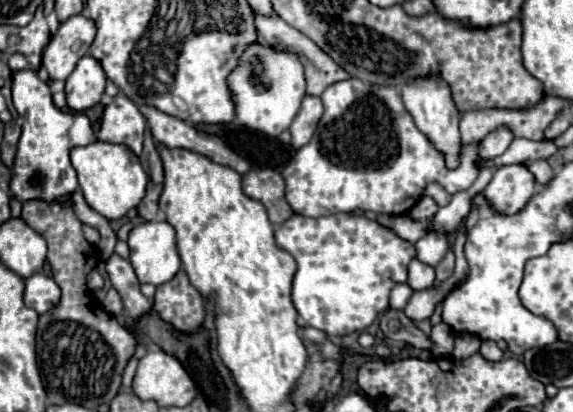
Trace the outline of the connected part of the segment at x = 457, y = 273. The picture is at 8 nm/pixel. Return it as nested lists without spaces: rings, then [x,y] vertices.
[[[465,228],[459,230],[457,234],[457,240],[453,244],[453,250],[457,252],[457,264],[455,264],[455,270],[453,274],[443,280],[443,282],[437,282],[435,286],[427,288],[427,290],[419,290],[419,292],[413,292],[413,296],[409,298],[407,306],[405,306],[405,314],[411,318],[411,320],[425,320],[425,318],[431,318],[435,306],[439,302],[443,302],[443,298],[459,284],[463,282],[465,274],[467,274],[467,260],[463,256],[463,236],[465,236]]]

